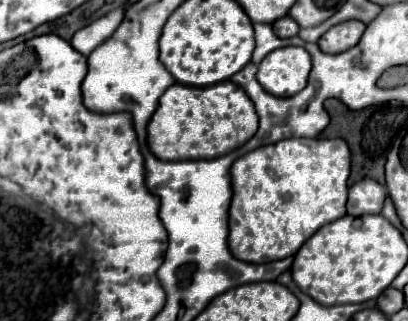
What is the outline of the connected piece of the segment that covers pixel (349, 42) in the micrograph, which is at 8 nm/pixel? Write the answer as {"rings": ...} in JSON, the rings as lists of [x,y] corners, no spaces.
{"rings":[[[357,19],[345,21],[341,25],[331,27],[319,39],[319,47],[323,53],[343,53],[343,51],[347,51],[359,43],[363,31],[365,31],[365,23],[361,23]]]}

